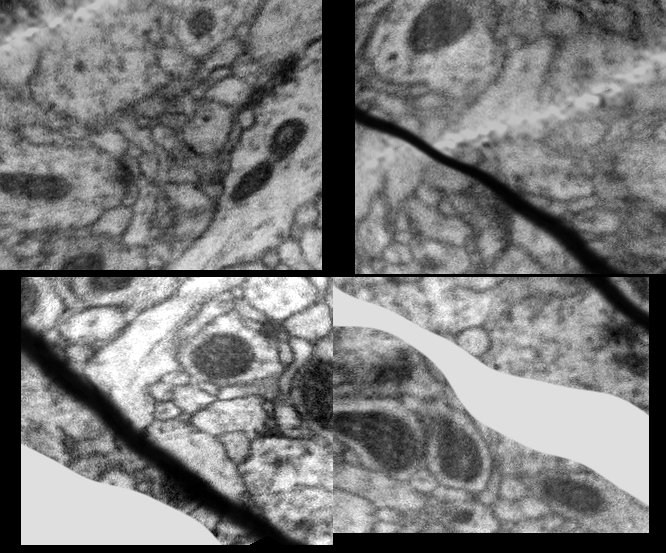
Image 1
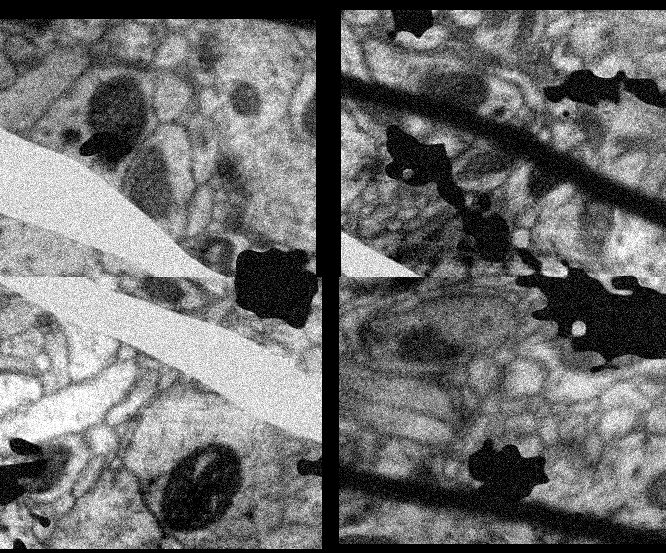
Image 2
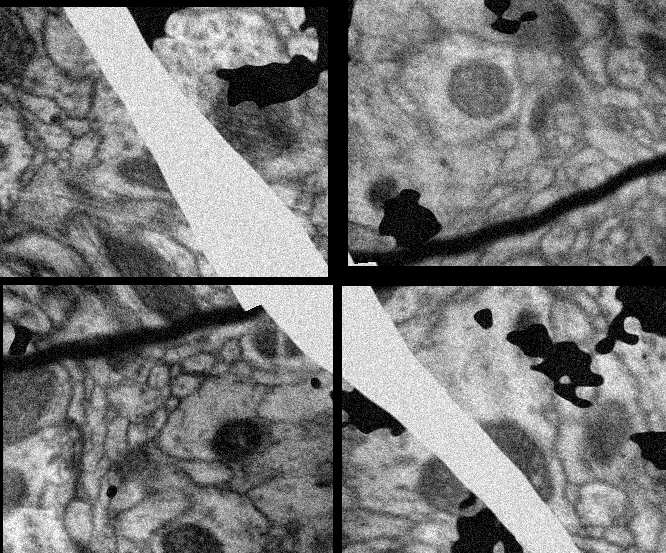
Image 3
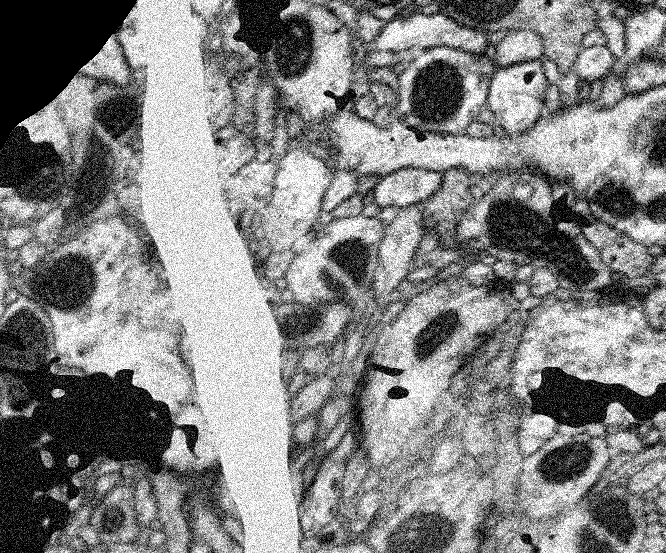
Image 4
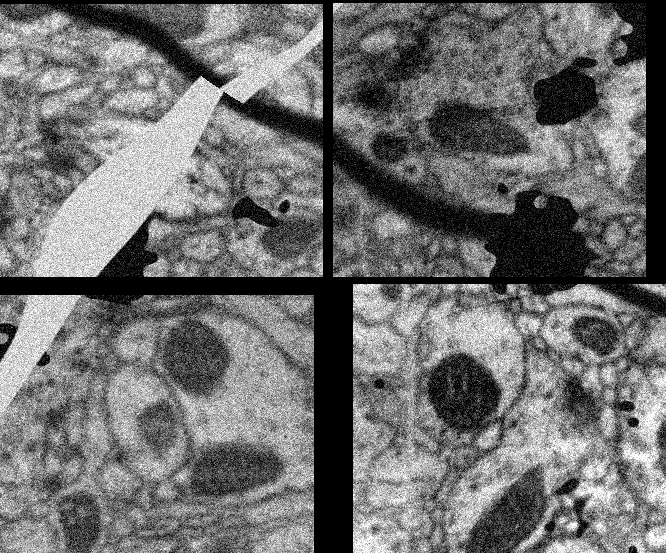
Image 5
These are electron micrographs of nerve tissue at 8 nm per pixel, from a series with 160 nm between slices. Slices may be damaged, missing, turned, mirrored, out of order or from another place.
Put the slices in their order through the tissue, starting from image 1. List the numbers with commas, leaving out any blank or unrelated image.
1, 4, 3, 5, 2

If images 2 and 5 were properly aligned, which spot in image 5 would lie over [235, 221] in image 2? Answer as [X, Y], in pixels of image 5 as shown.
[49, 475]

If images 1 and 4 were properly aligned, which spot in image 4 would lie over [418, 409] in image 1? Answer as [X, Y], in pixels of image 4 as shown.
[19, 390]

